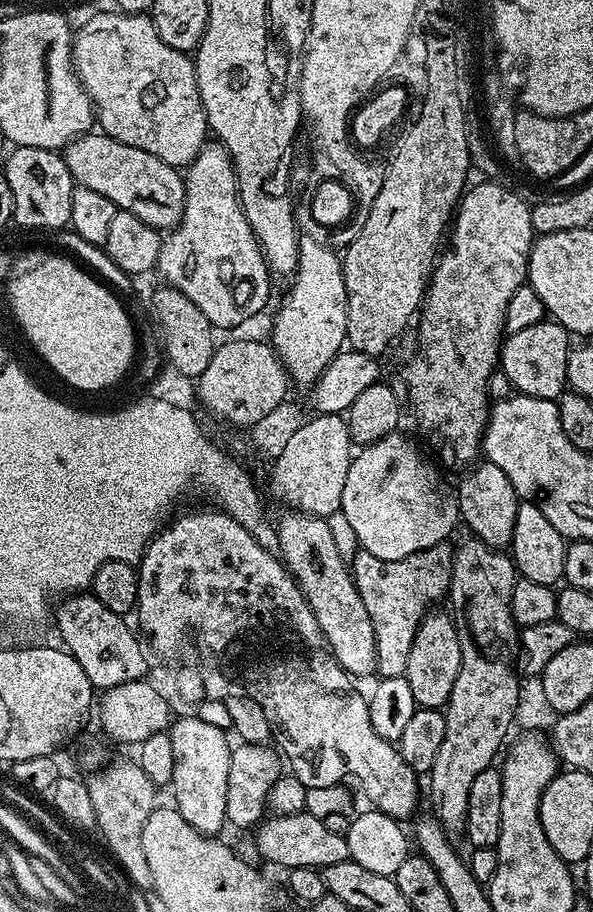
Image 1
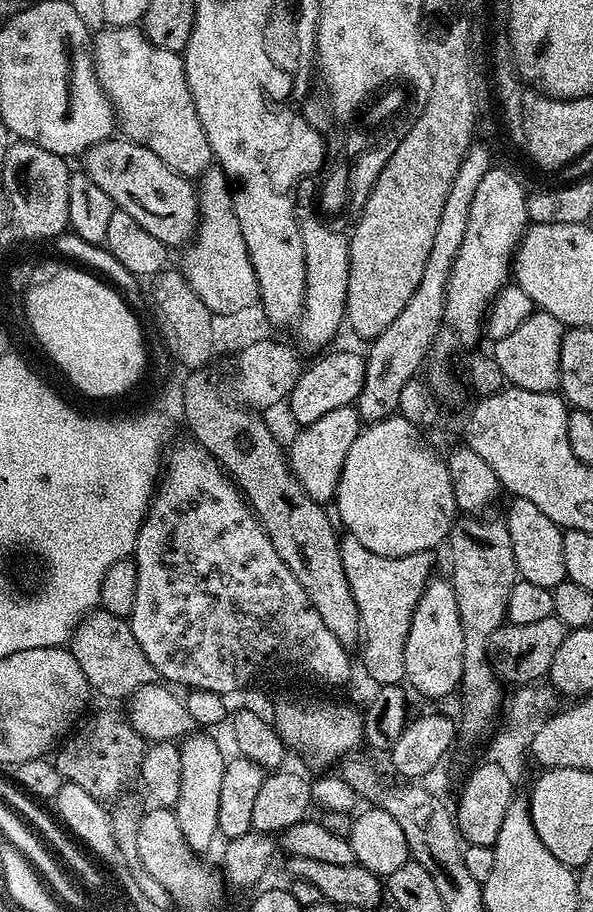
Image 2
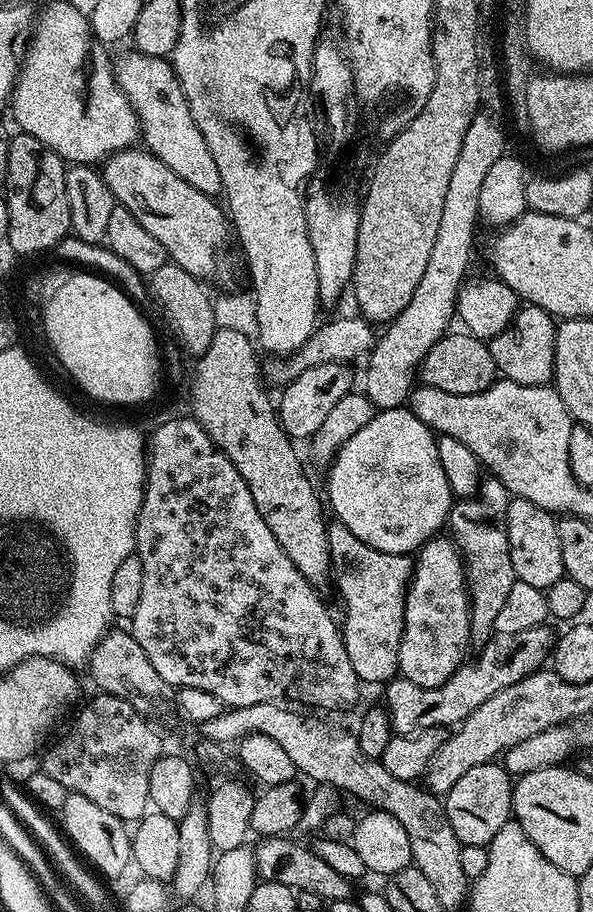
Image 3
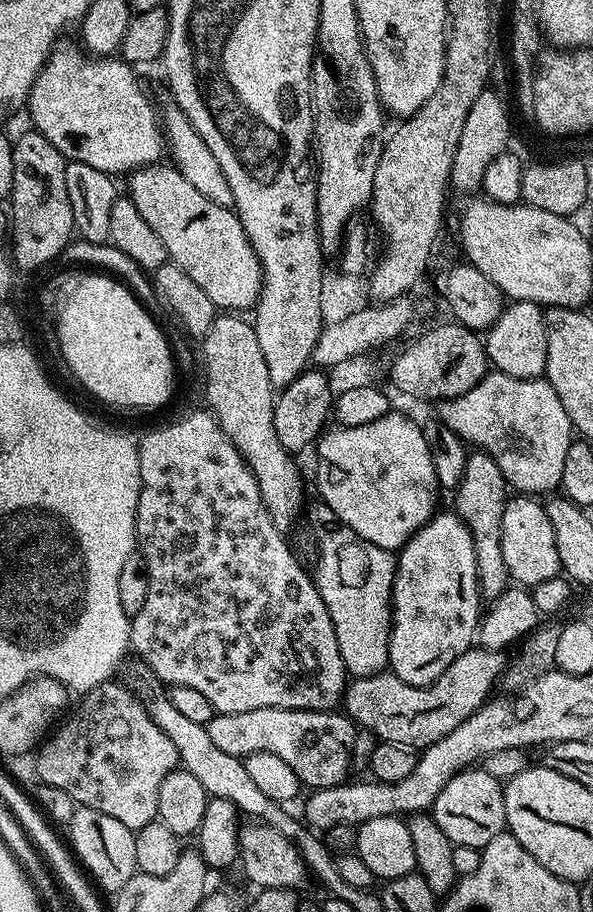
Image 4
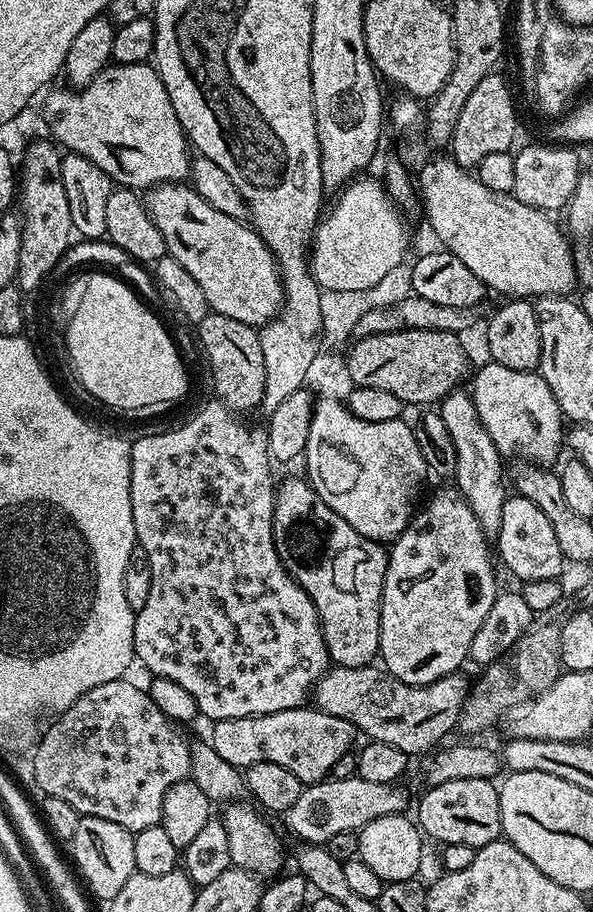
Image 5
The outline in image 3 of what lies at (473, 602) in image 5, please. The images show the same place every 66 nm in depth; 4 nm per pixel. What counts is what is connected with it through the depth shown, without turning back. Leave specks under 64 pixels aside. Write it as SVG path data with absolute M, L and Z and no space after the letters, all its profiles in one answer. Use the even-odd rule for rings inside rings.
M433 538L427 540L414 556L414 567L412 570L412 581L408 583L408 593L406 594L406 602L404 603L404 629L402 630L402 642L398 650L398 662L400 663L399 675L405 680L414 682L418 686L426 686L433 688L434 686L443 686L446 678L450 678L450 674L454 674L461 664L465 663L466 655L464 651L470 648L470 606L468 605L468 583L464 581L464 561L460 559L460 551L456 549L456 545L451 539Z

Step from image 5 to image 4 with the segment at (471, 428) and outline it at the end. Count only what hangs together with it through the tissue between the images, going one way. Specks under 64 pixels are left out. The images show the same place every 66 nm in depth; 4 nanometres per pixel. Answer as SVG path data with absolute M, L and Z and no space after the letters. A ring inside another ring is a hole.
M469 451L462 478L454 489L454 495L454 511L470 530L470 538L474 542L480 595L485 601L494 601L510 586L506 558L502 558L502 510L508 501L510 489L504 482L502 470L498 470L498 462L494 462L494 458L490 458L490 454L485 452Z

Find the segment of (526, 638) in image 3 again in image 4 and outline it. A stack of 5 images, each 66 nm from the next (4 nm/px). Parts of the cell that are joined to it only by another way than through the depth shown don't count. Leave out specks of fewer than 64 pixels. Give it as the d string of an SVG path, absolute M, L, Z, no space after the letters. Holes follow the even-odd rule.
M473 646L467 648L434 682L426 686L410 686L410 682L402 682L391 670L385 670L373 676L357 676L345 687L342 701L343 711L353 724L367 732L375 734L377 741L385 744L403 744L405 748L423 750L428 745L438 742L438 738L446 738L454 726L462 726L470 714L474 714L493 695L492 687L503 677L510 660L503 651L495 648Z

